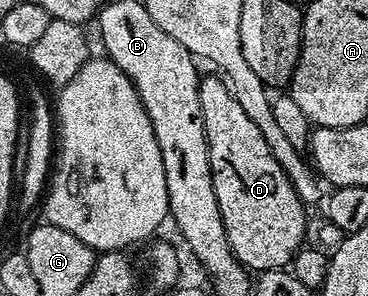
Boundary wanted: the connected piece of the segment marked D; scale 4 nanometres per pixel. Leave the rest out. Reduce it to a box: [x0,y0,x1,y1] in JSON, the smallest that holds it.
[199,75,306,274]

